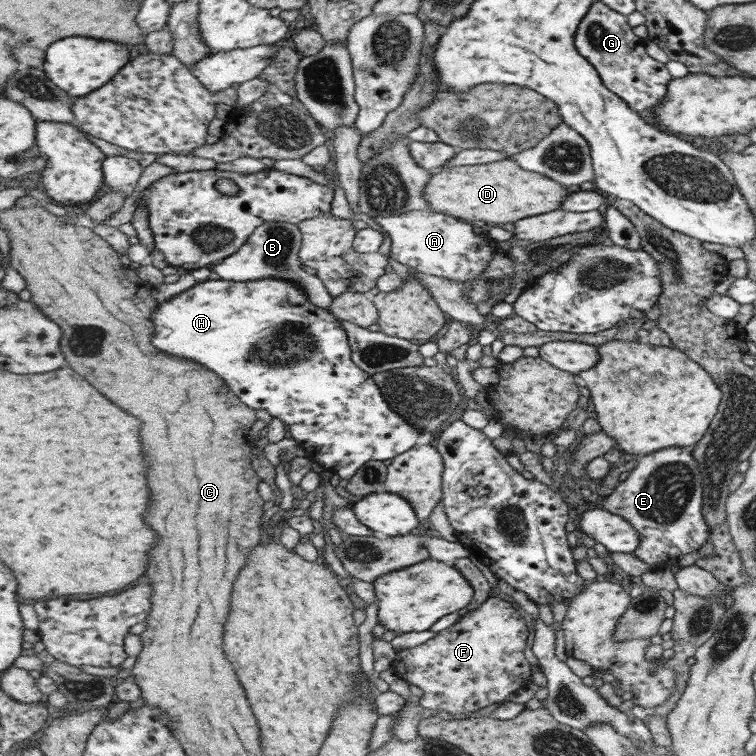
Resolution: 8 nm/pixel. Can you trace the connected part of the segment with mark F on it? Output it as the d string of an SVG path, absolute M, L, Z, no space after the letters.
M488 597L478 608L466 612L457 624L416 647L398 651L392 669L408 684L423 690L419 701L421 706L435 711L447 710L456 717L462 717L463 714L473 713L509 698L532 681L534 666L525 656L527 646L529 624L525 622L521 611L501 598Z

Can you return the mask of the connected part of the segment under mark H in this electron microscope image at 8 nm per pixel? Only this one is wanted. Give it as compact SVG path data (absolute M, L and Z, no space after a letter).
M215 277L207 282L198 282L186 291L171 297L167 301L163 301L159 306L159 312L155 312L154 318L155 346L161 352L167 352L169 356L179 356L179 358L185 358L185 360L191 360L191 362L199 362L203 366L207 364L209 370L213 370L217 376L223 376L223 380L229 384L229 388L245 404L255 410L265 410L271 417L283 420L288 426L289 437L307 450L307 457L316 461L324 470L330 471L332 474L335 473L340 478L349 481L357 474L359 468L363 467L365 463L369 463L370 460L392 460L404 452L410 451L411 448L426 442L428 438L428 433L423 428L419 428L417 424L411 424L400 413L394 412L390 402L383 396L378 381L355 364L353 348L350 344L350 334L347 332L347 328L343 326L343 321L335 316L333 312L315 306L311 302L311 298L307 296L307 292L303 288L299 288L295 282L267 278L265 280L251 280L251 282L233 284L231 280L221 280Z

